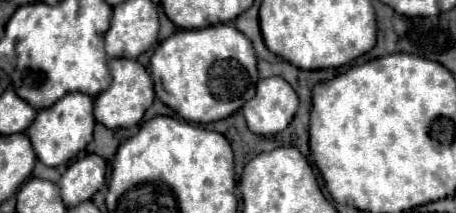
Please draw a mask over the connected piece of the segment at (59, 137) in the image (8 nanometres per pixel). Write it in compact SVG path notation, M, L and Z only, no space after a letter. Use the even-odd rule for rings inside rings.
M67 93L51 105L49 109L37 111L37 117L33 125L27 129L27 137L31 139L31 145L39 157L49 167L57 167L73 159L91 139L93 139L93 127L95 127L95 117L93 117L93 97L85 93Z

